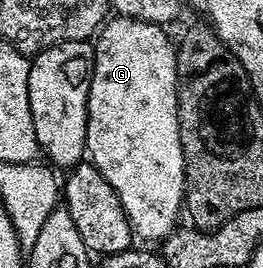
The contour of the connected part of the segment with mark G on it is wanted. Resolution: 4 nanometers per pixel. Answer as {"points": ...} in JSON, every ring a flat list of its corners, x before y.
{"points":[[117,16,96,33,93,44,85,151,99,174,115,190,138,241,164,241,178,227,177,215,182,215,185,203,185,159,177,121,177,50,165,32,168,31,160,24]]}

